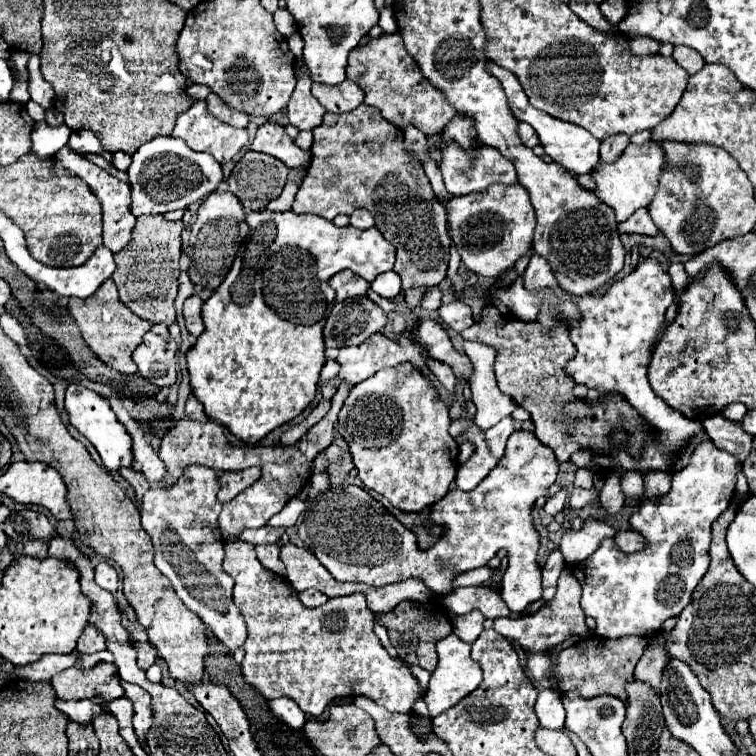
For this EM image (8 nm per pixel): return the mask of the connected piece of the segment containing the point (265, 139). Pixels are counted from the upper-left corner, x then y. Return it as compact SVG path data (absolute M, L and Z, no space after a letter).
M266 121L258 129L256 139L252 141L252 149L260 151L260 153L268 153L272 157L278 157L290 169L298 167L298 165L304 165L304 163L310 161L310 157L286 135L284 125L274 123L274 121Z

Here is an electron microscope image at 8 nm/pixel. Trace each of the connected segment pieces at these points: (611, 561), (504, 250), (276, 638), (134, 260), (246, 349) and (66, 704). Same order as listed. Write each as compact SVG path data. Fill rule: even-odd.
M712 441L700 443L688 465L672 475L672 488L660 501L646 501L630 519L632 529L644 535L648 547L638 553L622 553L612 539L604 539L600 547L580 565L574 573L582 585L582 611L596 619L596 635L604 639L618 639L626 635L646 637L662 629L662 623L670 617L678 617L690 603L690 595L704 577L710 564L709 548L714 519L730 505L736 487L736 475L742 471L742 463L726 451L720 451Z
M488 185L484 191L474 191L468 195L454 195L446 203L448 223L452 229L452 241L458 247L462 263L476 275L498 279L504 271L514 267L514 263L532 249L534 235L534 209L530 205L528 191L516 185Z
M238 539L224 541L224 569L228 571L228 575L234 577L232 597L248 625L242 675L264 697L268 699L290 697L298 703L298 707L306 715L320 717L326 705L336 697L366 695L392 713L410 713L412 705L424 695L424 689L420 689L422 685L416 681L408 665L396 657L390 657L384 645L380 643L380 639L376 639L372 631L374 613L368 609L364 593L334 597L334 599L328 599L322 607L304 609L304 605L300 605L296 589L292 589L292 585L288 585L284 577L268 571L256 559L254 545L238 541Z
M142 215L132 231L132 241L126 249L114 255L116 273L112 275L120 301L138 317L150 323L172 325L176 321L174 299L178 293L180 255L182 255L182 221L164 221L162 215Z
M252 211L246 213L244 221L248 221L250 227L248 253L236 253L228 275L204 303L202 317L206 331L188 351L186 361L192 393L204 405L206 415L228 427L244 443L254 445L272 429L298 417L316 397L318 377L326 363L322 329L336 297L334 289L328 285L330 277L350 269L371 283L376 275L394 267L396 251L376 227L366 231L352 225L336 227L332 221L318 215ZM260 245L264 245L264 249L276 245L276 253L260 253Z
M56 699L56 707L60 711L64 711L68 715L68 719L78 721L80 725L90 723L96 717L96 713L102 711L100 705L96 705L92 701L86 701L86 699L84 701L62 701L62 699Z

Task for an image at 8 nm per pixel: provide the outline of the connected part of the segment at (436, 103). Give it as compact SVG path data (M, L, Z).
M400 33L382 35L378 39L370 39L364 47L356 47L348 59L348 79L358 83L366 93L364 101L378 107L382 117L398 129L414 125L428 137L434 137L456 115L456 109L446 101L446 97L436 91L424 75L420 75L420 69L408 55Z

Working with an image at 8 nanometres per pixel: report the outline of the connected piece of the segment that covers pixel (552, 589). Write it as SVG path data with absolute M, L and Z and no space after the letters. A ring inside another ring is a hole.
M556 549L556 551L552 551L550 555L548 555L548 561L546 561L546 565L544 565L544 569L542 569L542 587L544 587L544 601L548 601L548 599L552 599L554 597L554 593L556 593L556 581L558 581L558 575L560 575L560 571L564 569L564 557L562 557L562 553Z

